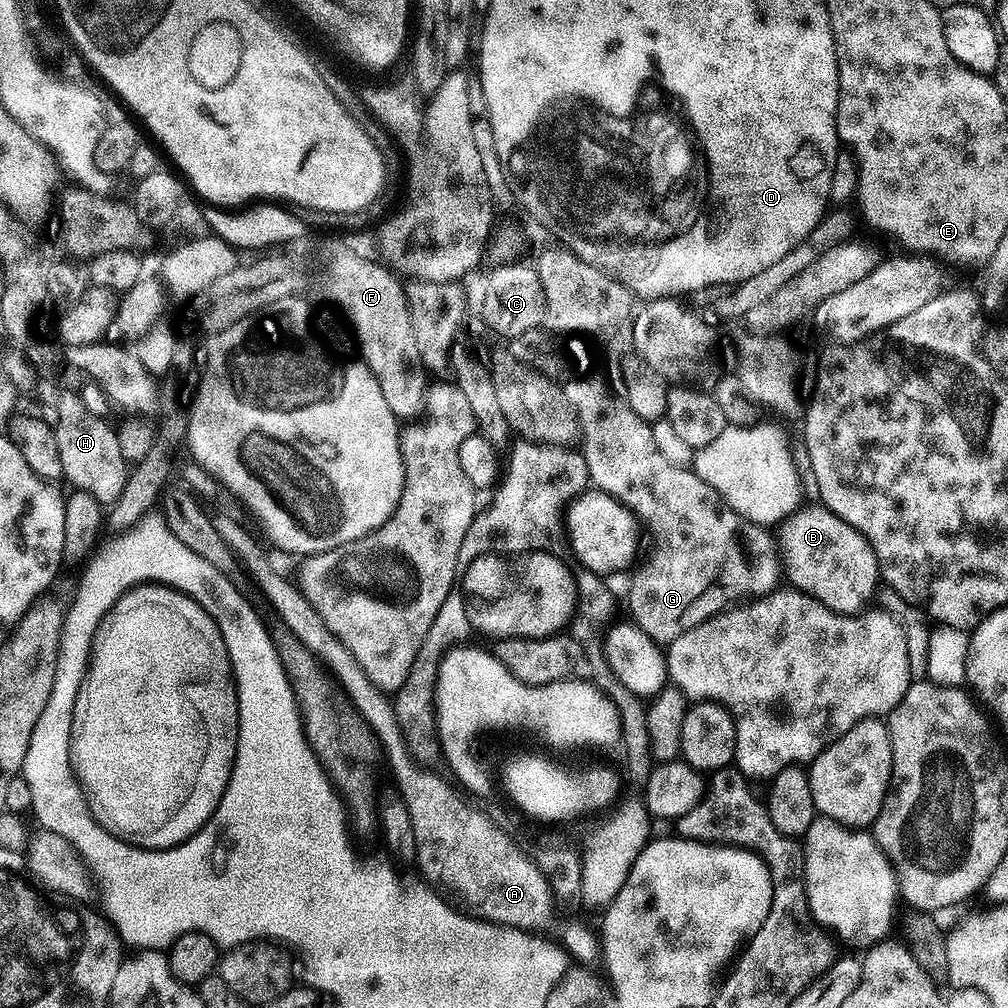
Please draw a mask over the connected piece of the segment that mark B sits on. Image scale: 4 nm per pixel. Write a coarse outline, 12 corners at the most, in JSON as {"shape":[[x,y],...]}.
{"shape":[[829,508],[779,527],[783,575],[831,612],[860,614],[880,563]]}

